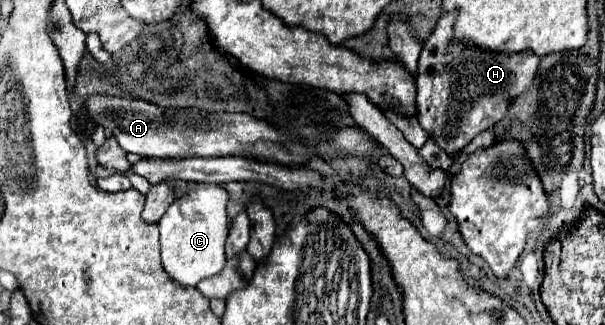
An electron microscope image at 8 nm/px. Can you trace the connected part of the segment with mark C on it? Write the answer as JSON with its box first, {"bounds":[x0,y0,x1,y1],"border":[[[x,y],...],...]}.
{"bounds":[158,183,228,287],"border":[[[196,183],[194,189],[186,191],[176,199],[162,219],[158,221],[162,265],[166,273],[184,287],[194,287],[200,279],[220,273],[226,255],[224,245],[228,237],[228,215],[226,215],[228,191],[222,183]]]}

